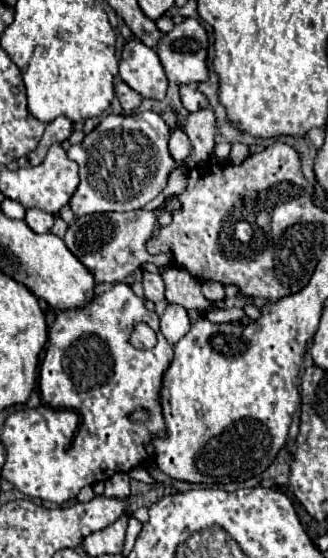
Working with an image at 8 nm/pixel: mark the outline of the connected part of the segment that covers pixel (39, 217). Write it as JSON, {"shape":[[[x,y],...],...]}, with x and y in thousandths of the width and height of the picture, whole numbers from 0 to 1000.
{"shape":[[[82,376],[76,398],[88,401],[88,409],[113,419],[137,419],[155,412],[155,405],[168,401],[168,387],[131,376]]]}

